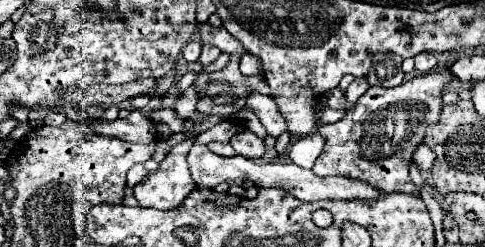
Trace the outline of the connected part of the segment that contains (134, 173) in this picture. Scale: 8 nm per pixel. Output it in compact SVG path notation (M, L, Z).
M135 164L127 173L127 186L133 188L148 174L143 164Z

